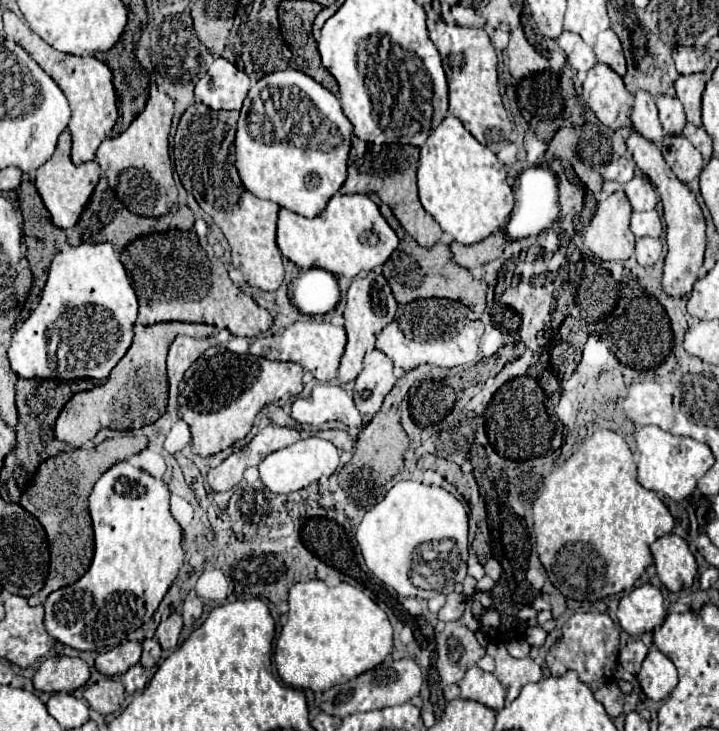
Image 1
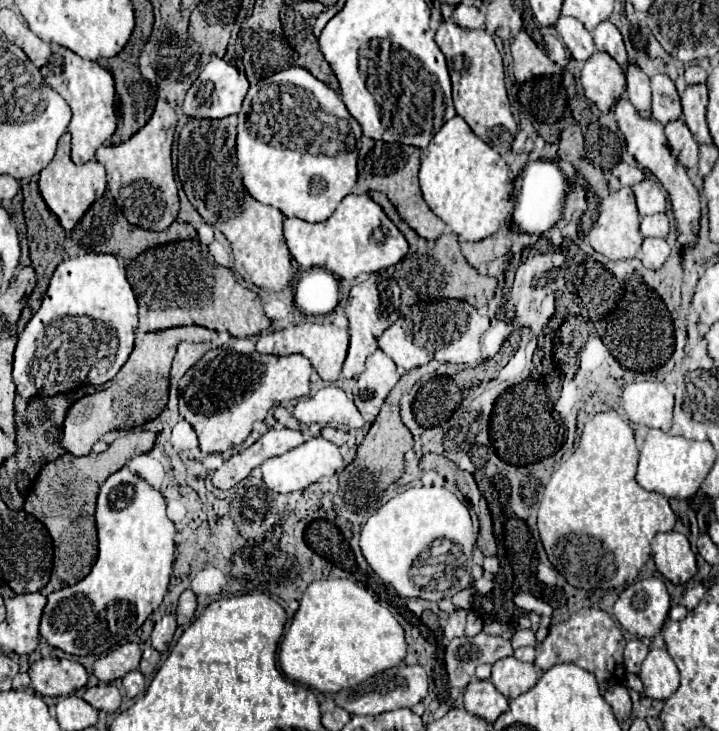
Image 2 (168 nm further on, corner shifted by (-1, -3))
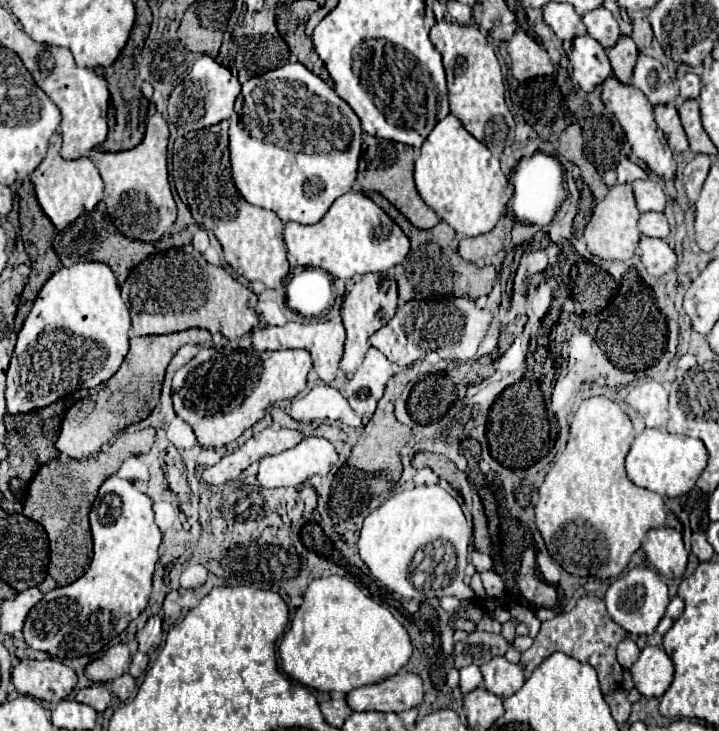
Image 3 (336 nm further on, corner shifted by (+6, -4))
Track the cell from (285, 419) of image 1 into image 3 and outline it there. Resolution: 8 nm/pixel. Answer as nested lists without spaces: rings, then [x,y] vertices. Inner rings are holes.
[[[273,407],[270,411],[273,423],[279,427],[287,427],[287,429],[299,429],[299,423],[295,419],[291,419],[283,409]]]

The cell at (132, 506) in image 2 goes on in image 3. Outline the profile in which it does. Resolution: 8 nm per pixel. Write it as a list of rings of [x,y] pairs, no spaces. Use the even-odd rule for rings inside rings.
[[[149,452],[148,454],[130,457],[122,464],[115,474],[111,475],[111,477],[101,485],[101,489],[99,489],[99,493],[97,493],[97,499],[93,501],[91,515],[89,515],[89,519],[91,519],[91,533],[93,533],[93,559],[91,559],[91,565],[89,565],[89,569],[83,573],[83,577],[79,577],[77,581],[73,581],[73,583],[69,583],[69,585],[65,585],[65,587],[57,587],[57,589],[45,593],[43,599],[29,611],[27,621],[25,621],[25,627],[23,627],[23,635],[25,635],[25,641],[27,641],[29,647],[39,649],[39,651],[47,651],[49,655],[59,657],[59,659],[75,659],[75,657],[83,657],[83,655],[95,655],[95,653],[99,653],[105,645],[109,645],[111,639],[115,639],[117,635],[121,635],[121,633],[127,629],[127,625],[129,625],[133,619],[137,619],[139,613],[149,605],[149,595],[151,595],[151,589],[153,589],[153,571],[155,571],[155,563],[159,561],[159,553],[157,553],[157,551],[159,551],[159,545],[161,545],[161,529],[159,529],[157,523],[153,521],[151,499],[145,495],[144,491],[147,487],[145,486],[146,482],[144,480],[150,479],[147,455],[155,455],[155,453]]]

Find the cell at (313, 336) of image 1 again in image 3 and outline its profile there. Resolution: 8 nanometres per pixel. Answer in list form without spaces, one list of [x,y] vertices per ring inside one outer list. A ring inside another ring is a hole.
[[[285,286],[277,289],[266,289],[258,296],[256,306],[257,314],[261,320],[268,320],[265,329],[252,331],[252,347],[257,351],[277,351],[277,349],[305,349],[311,353],[313,367],[317,375],[331,383],[339,371],[339,361],[343,355],[343,341],[346,339],[346,331],[340,315],[342,297],[337,297],[333,306],[323,315],[308,319],[295,313],[286,303]],[[266,292],[266,293],[264,293]]]

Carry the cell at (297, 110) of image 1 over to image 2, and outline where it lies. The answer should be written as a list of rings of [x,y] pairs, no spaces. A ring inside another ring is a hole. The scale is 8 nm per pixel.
[[[290,66],[250,86],[242,110],[238,112],[236,158],[242,182],[252,198],[278,208],[288,218],[306,222],[324,222],[336,206],[348,196],[358,176],[358,150],[362,146],[362,128],[350,116],[340,96],[324,82],[314,78],[306,68]]]

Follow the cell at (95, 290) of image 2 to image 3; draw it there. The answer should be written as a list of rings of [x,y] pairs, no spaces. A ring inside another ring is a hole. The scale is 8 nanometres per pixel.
[[[81,261],[53,273],[39,291],[35,305],[17,335],[17,345],[7,369],[7,411],[29,413],[33,409],[47,407],[77,389],[93,389],[107,383],[129,351],[129,329],[129,309],[121,299],[117,279],[109,265]]]

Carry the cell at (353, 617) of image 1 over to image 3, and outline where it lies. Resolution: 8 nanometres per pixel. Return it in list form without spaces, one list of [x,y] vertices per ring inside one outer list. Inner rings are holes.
[[[339,575],[315,579],[313,583],[309,583],[303,595],[303,603],[295,611],[291,627],[283,635],[279,645],[281,667],[291,679],[309,689],[341,693],[349,693],[355,687],[377,683],[383,677],[395,675],[409,661],[411,651],[413,645],[409,641],[409,635],[403,625],[391,615],[389,607],[372,596],[367,596],[356,582]]]

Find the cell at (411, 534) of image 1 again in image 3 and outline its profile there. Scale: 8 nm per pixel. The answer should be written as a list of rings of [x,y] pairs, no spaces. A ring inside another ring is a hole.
[[[421,485],[413,489],[405,489],[385,503],[381,503],[375,511],[371,511],[361,527],[361,535],[357,541],[359,555],[363,563],[369,567],[375,579],[379,579],[387,589],[403,595],[403,597],[445,597],[453,595],[461,601],[471,599],[475,593],[471,587],[463,583],[465,565],[467,565],[467,547],[473,535],[473,527],[465,519],[461,505],[439,485]]]

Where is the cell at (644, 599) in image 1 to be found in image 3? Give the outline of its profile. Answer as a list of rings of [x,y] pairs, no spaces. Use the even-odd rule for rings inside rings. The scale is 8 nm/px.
[[[635,567],[627,571],[627,575],[621,575],[617,581],[613,581],[605,593],[605,605],[611,619],[631,635],[651,635],[665,615],[667,603],[669,595],[665,581],[647,567]]]

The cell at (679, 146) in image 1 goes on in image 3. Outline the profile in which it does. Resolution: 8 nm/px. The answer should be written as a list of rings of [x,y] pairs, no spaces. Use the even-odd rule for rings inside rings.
[[[659,105],[659,107],[655,107],[655,121],[657,121],[659,129],[665,133],[665,139],[667,139],[669,147],[675,153],[689,151],[687,135],[685,135],[685,131],[681,127],[675,105]]]

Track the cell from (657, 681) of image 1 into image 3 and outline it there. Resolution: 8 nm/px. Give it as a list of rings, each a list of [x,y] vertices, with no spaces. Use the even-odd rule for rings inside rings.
[[[645,647],[631,667],[631,677],[643,697],[661,697],[673,681],[673,661],[661,647]]]

